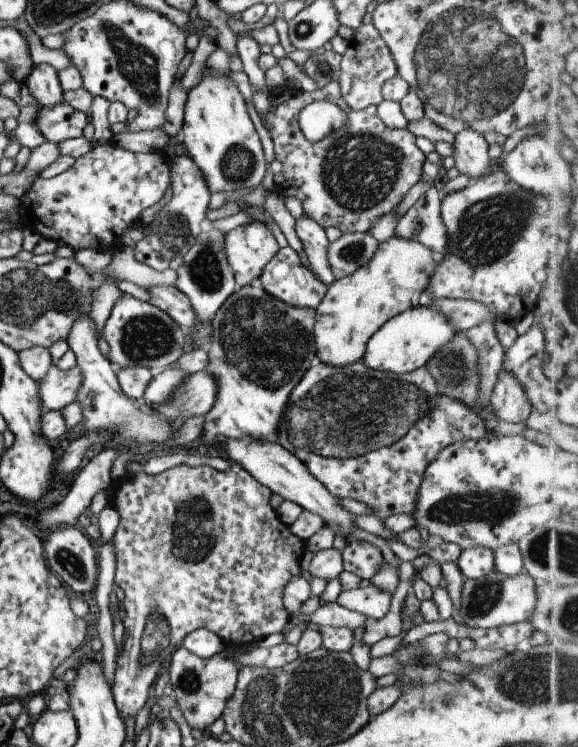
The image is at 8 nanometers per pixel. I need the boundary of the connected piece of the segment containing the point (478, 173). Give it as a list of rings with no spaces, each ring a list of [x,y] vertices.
[[[466,128],[456,134],[453,144],[455,167],[460,174],[470,178],[470,184],[486,176],[496,165],[488,155],[488,148],[489,144],[483,134],[476,130]]]

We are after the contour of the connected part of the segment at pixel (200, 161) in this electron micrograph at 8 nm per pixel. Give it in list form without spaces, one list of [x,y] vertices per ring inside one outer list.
[[[206,66],[200,84],[187,93],[182,144],[208,182],[208,190],[216,192],[213,196],[226,194],[226,198],[231,198],[256,188],[266,174],[266,160],[244,97],[233,79]]]

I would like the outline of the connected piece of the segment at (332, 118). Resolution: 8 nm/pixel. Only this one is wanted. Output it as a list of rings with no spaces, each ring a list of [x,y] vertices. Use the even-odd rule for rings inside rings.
[[[314,101],[299,114],[299,127],[310,142],[320,142],[328,134],[342,130],[348,124],[344,110],[328,101]]]

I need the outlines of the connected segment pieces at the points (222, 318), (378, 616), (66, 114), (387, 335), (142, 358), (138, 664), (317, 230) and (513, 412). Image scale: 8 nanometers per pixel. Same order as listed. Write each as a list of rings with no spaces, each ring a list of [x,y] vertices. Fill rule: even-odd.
[[[251,284],[237,287],[235,292],[230,294],[211,320],[212,334],[206,349],[200,354],[208,356],[208,364],[203,369],[218,380],[218,396],[210,412],[204,415],[200,444],[211,442],[216,436],[254,436],[254,440],[277,441],[280,420],[285,417],[288,396],[316,361],[317,348],[313,336],[315,316],[315,309],[290,306],[267,294],[264,288],[256,288]]]
[[[370,585],[365,588],[343,590],[336,602],[348,610],[366,614],[370,620],[382,620],[390,613],[391,594]]]
[[[68,103],[56,104],[52,108],[40,106],[36,114],[42,138],[53,143],[81,137],[88,123],[87,113],[72,108]]]
[[[419,305],[393,316],[383,324],[368,340],[362,362],[370,370],[380,371],[382,374],[411,373],[417,368],[424,367],[440,348],[444,348],[456,336],[456,332],[457,328],[450,324],[450,320],[442,312],[438,312],[436,308]]]
[[[122,293],[115,302],[102,334],[110,347],[107,359],[117,369],[142,366],[157,375],[187,351],[186,332],[177,322],[157,306],[126,293]]]
[[[230,463],[230,466],[224,471],[219,471],[207,465],[190,467],[184,464],[174,466],[155,475],[149,475],[142,470],[142,472],[136,473],[133,478],[124,477],[117,481],[117,487],[110,500],[114,508],[118,510],[120,524],[116,529],[115,536],[112,537],[112,544],[116,546],[115,586],[120,586],[124,590],[123,611],[125,616],[123,624],[128,630],[126,632],[128,636],[124,640],[121,654],[118,654],[118,658],[116,658],[117,665],[111,690],[123,721],[128,716],[136,718],[138,711],[144,708],[146,702],[148,702],[148,692],[157,680],[161,664],[166,664],[166,660],[170,662],[170,656],[174,656],[174,652],[182,646],[184,638],[191,632],[206,629],[219,636],[226,648],[248,648],[254,643],[258,644],[266,636],[282,633],[282,630],[284,630],[284,626],[291,618],[283,602],[284,588],[291,585],[292,581],[302,583],[300,562],[307,547],[306,541],[294,536],[290,532],[290,527],[280,522],[275,509],[270,505],[271,496],[272,492],[269,488],[262,486],[258,480],[254,480],[244,468],[236,463]]]
[[[304,215],[295,220],[294,230],[302,242],[305,255],[310,262],[310,270],[320,282],[329,287],[337,278],[334,278],[334,272],[332,272],[330,262],[328,262],[329,241],[325,228],[322,228],[316,220]]]
[[[504,368],[498,374],[490,404],[496,420],[514,422],[514,424],[526,422],[532,410],[520,380],[514,372],[510,374]]]

